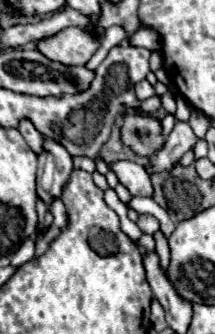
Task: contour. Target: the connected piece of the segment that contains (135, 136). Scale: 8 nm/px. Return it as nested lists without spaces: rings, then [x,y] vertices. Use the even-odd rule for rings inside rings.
[[[128,109],[122,117],[120,139],[126,147],[130,147],[136,155],[154,159],[156,153],[164,147],[166,137],[162,133],[162,123],[148,113],[140,113],[138,109]]]

